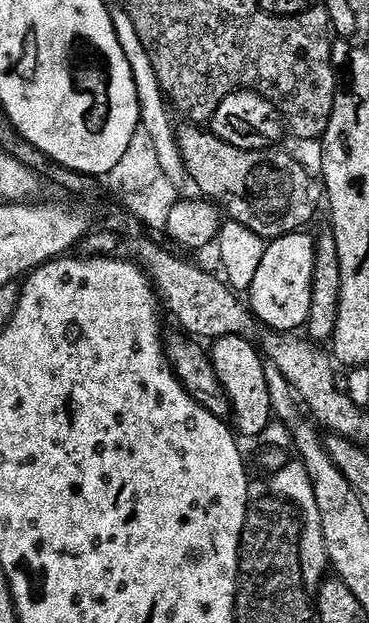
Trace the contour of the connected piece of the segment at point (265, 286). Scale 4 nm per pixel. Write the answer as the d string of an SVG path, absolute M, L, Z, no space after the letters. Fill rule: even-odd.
M305 232L283 234L265 247L265 255L247 291L252 315L262 327L273 332L297 332L308 320L311 308L315 242ZM249 297L249 298L248 298Z

